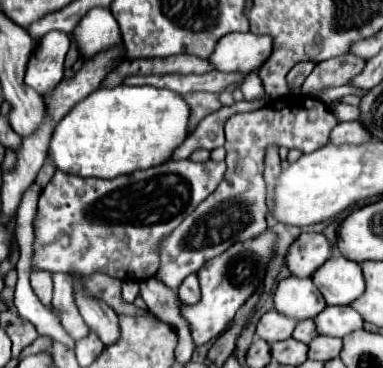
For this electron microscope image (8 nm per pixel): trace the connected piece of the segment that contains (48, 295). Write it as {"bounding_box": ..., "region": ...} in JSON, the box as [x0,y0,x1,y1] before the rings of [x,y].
{"bounding_box":[30,272,52,306],"region":[[[34,272],[30,276],[30,284],[32,284],[32,290],[36,292],[36,296],[40,298],[42,304],[50,306],[52,302],[52,278],[48,272]]]}

